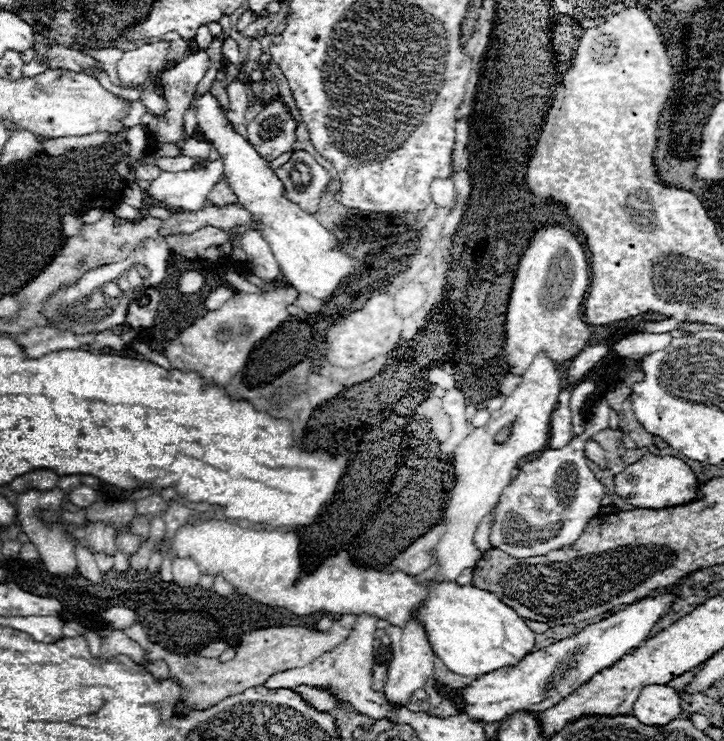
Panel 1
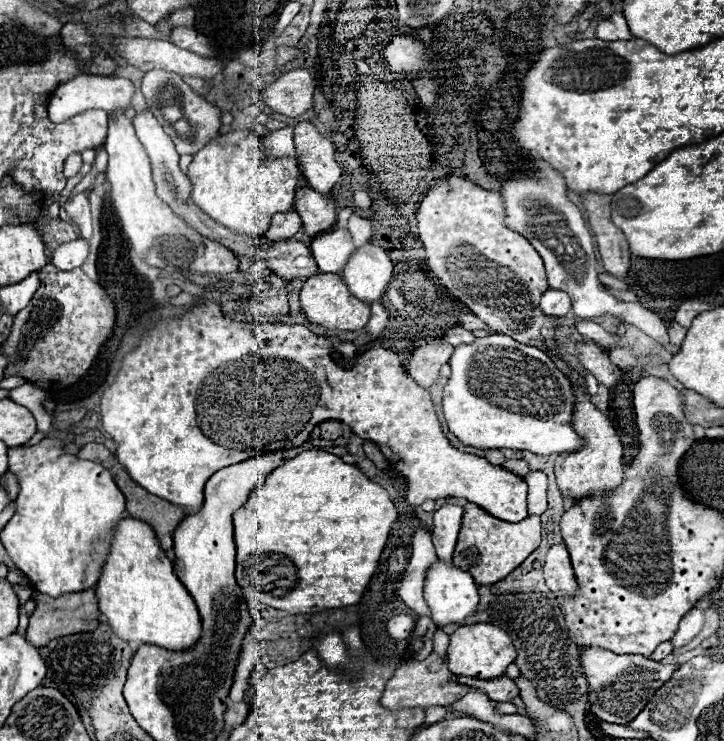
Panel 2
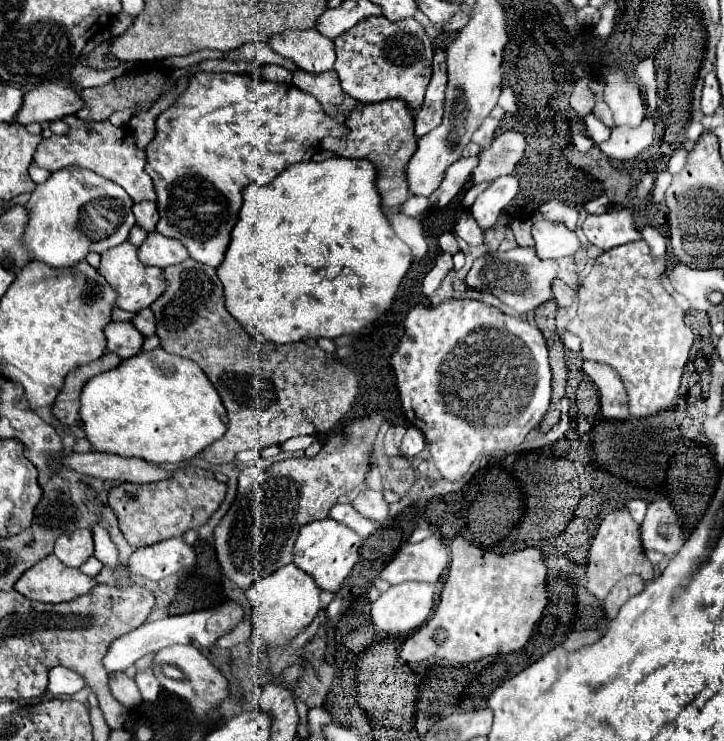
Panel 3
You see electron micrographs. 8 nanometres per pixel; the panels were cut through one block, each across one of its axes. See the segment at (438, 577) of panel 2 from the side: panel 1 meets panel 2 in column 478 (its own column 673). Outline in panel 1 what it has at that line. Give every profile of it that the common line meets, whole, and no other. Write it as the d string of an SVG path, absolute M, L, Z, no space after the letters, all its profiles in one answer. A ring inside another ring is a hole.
M670 592L660 596L646 596L640 602L628 604L624 610L612 614L610 618L586 626L572 638L536 650L516 668L496 670L478 680L472 680L462 688L462 712L466 712L474 722L502 722L514 712L544 712L552 708L576 688L586 684L594 674L610 668L614 662L650 638L650 628L662 614L670 610L672 600L674 596Z

